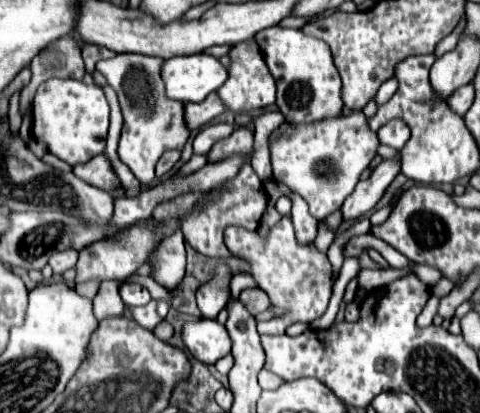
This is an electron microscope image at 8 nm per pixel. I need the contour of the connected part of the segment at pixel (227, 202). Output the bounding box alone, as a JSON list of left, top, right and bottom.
[183,165,267,257]

